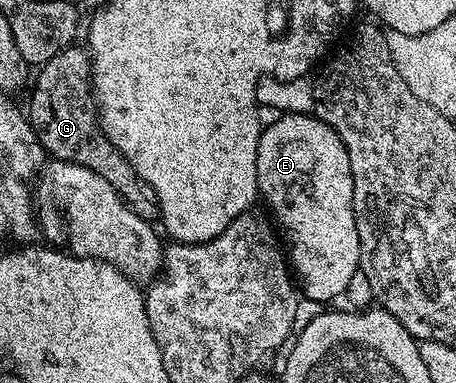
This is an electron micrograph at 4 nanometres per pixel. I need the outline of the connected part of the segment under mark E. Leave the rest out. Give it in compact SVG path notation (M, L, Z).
M285 113L278 122L263 127L256 150L256 178L261 199L266 199L267 206L274 211L273 219L284 240L286 235L290 243L288 264L300 285L301 295L310 300L334 300L344 295L360 272L360 238L356 234L348 150L344 150L344 142L336 130L313 114Z

